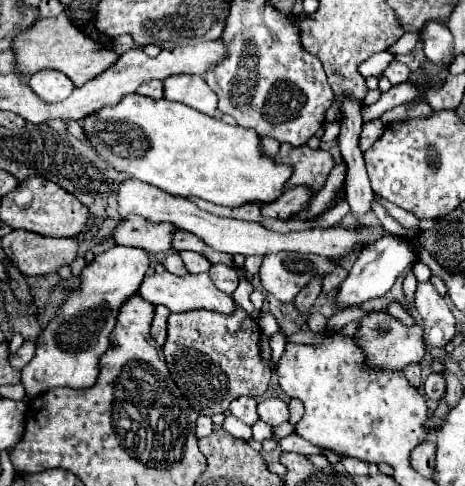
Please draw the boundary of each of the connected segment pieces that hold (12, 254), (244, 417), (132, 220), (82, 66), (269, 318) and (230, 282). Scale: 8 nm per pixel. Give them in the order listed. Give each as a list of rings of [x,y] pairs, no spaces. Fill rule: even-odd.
[[[14,230],[4,236],[2,248],[26,276],[56,272],[62,264],[70,266],[78,252],[74,238],[46,238],[24,230]]]
[[[240,396],[240,398],[232,400],[232,404],[230,404],[230,414],[252,426],[252,424],[258,420],[256,400],[252,400],[252,398],[248,398],[248,396]]]
[[[136,214],[120,220],[114,230],[114,242],[124,246],[136,246],[148,250],[152,254],[170,252],[172,248],[172,224],[156,224],[148,222]]]
[[[64,14],[56,18],[38,18],[28,30],[16,36],[16,42],[12,42],[12,52],[16,54],[18,74],[36,74],[50,68],[64,72],[74,82],[74,86],[86,84],[90,78],[98,76],[118,60],[116,52],[102,48],[94,40],[84,36],[78,28],[72,26],[72,22]]]
[[[270,312],[261,314],[258,325],[260,326],[262,332],[268,332],[270,335],[273,335],[279,329],[275,317]]]
[[[214,264],[208,274],[210,274],[212,282],[218,286],[218,290],[222,290],[224,294],[232,294],[236,290],[236,286],[238,286],[236,270],[226,266],[226,264]]]

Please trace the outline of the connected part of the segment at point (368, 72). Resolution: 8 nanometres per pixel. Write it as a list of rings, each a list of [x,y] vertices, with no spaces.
[[[386,50],[386,52],[378,52],[378,54],[370,56],[368,60],[364,60],[364,62],[358,66],[358,70],[360,70],[360,74],[362,74],[364,78],[368,78],[368,76],[378,76],[378,74],[384,72],[384,68],[388,66],[388,62],[390,62],[392,58],[394,58],[394,54],[390,54],[388,50]]]

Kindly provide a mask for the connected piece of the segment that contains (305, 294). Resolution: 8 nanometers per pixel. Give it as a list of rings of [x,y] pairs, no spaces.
[[[312,278],[312,282],[310,282],[308,286],[304,286],[304,290],[300,290],[298,298],[294,300],[296,308],[298,308],[300,312],[306,312],[306,310],[314,304],[314,300],[318,298],[320,290],[322,290],[322,278]]]

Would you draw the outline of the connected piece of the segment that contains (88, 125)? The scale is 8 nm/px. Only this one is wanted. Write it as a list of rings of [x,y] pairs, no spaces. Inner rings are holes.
[[[128,94],[118,106],[108,106],[98,114],[88,116],[84,120],[84,130],[92,148],[112,168],[152,184],[172,196],[196,196],[232,208],[242,204],[270,204],[282,196],[288,176],[292,176],[292,168],[288,164],[276,164],[274,158],[262,150],[260,136],[252,128],[238,124],[230,126],[218,118],[204,116],[198,110],[192,110],[180,102],[170,102],[166,98],[154,100],[140,94]]]

